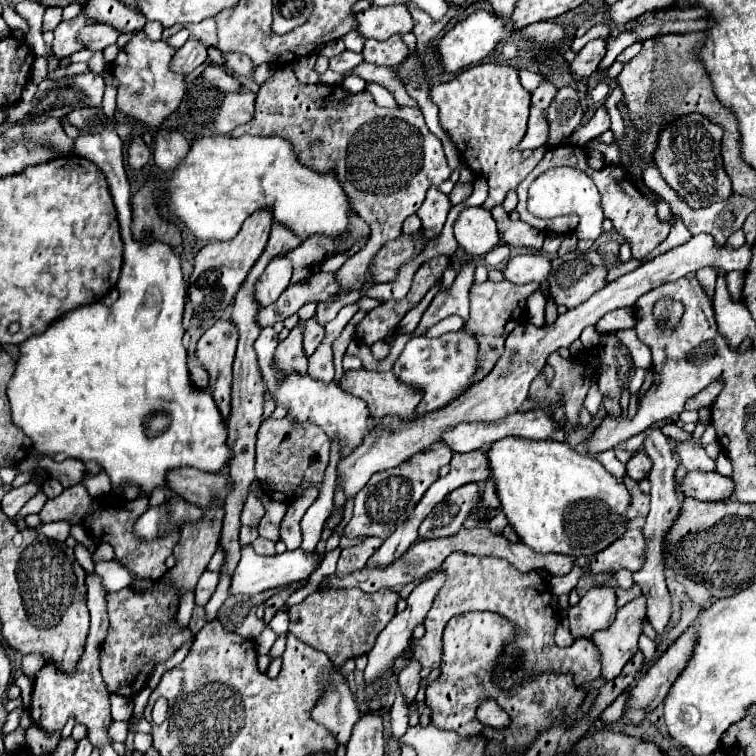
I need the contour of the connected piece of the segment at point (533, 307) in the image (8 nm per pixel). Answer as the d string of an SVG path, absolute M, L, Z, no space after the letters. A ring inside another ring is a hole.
M536 290L530 298L528 298L528 314L530 314L530 322L534 326L544 326L546 320L544 320L544 296L540 294L540 290Z

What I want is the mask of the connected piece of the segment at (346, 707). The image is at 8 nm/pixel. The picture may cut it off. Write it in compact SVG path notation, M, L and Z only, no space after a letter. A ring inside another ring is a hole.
M334 670L330 676L330 684L322 700L312 710L312 718L326 726L340 744L346 744L350 740L352 728L356 720L360 720L360 712L356 708L354 696L348 688L346 678L340 674L340 670Z

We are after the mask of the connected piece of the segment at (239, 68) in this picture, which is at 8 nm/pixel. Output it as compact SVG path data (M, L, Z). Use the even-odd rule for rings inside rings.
M224 52L224 56L226 56L224 66L228 70L234 70L240 76L252 76L252 66L254 64L252 64L252 60L248 60L248 56L236 56L234 52Z

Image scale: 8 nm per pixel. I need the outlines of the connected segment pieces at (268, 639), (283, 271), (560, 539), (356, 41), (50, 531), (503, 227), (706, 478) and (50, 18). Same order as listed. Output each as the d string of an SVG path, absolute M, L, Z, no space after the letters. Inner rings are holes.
M264 628L264 632L258 636L258 640L256 640L256 652L258 654L268 654L270 652L270 648L272 648L272 644L276 642L276 638L278 638L278 634L274 634L272 632L272 628Z
M284 256L274 258L262 272L260 280L254 284L254 298L258 306L268 306L276 302L278 296L288 288L290 276L292 276L290 260Z
M504 438L488 448L488 460L492 478L496 480L498 498L508 522L516 534L534 552L540 554L566 554L566 556L594 556L608 548L614 540L624 536L628 530L626 508L630 504L630 492L614 478L594 456L580 454L566 442L556 440L526 440L526 438Z
M348 32L342 40L344 40L344 44L346 44L346 48L348 48L348 50L362 52L362 42L364 42L364 38L362 38L358 32Z
M66 522L42 524L42 526L38 526L38 532L42 532L46 538L50 538L54 542L64 542L70 536L70 524L66 524Z
M496 206L492 216L498 224L502 244L508 244L508 246L514 246L514 248L524 246L524 248L532 248L532 250L542 250L542 242L544 242L546 234L542 234L540 230L532 228L530 224L526 224L522 220L512 222L502 206Z
M688 472L678 484L676 490L684 498L696 500L730 500L734 496L732 478L720 476L716 472Z
M46 8L44 12L44 32L46 30L54 30L58 26L58 22L62 20L62 8Z

